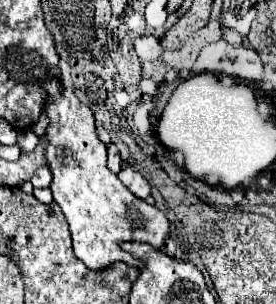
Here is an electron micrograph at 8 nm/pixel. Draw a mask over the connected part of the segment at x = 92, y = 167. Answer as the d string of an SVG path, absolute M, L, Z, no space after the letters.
M59 78L43 84L43 90L47 94L45 114L49 118L49 126L45 128L45 160L53 174L51 192L69 222L75 256L93 270L107 268L117 260L141 268L143 264L139 264L139 260L135 260L129 252L121 250L119 244L133 240L147 242L161 250L169 236L169 222L165 214L157 206L151 206L131 194L117 174L107 168L107 148L95 132L91 108L83 108L75 92L67 90Z

